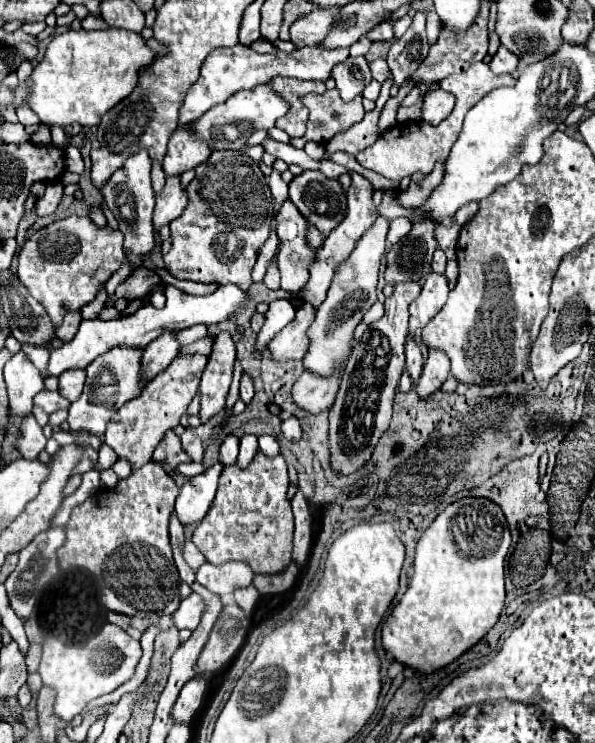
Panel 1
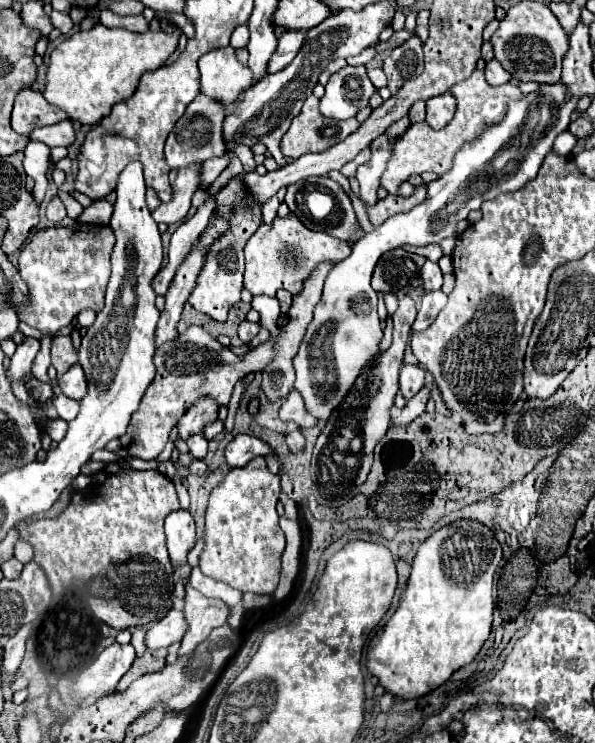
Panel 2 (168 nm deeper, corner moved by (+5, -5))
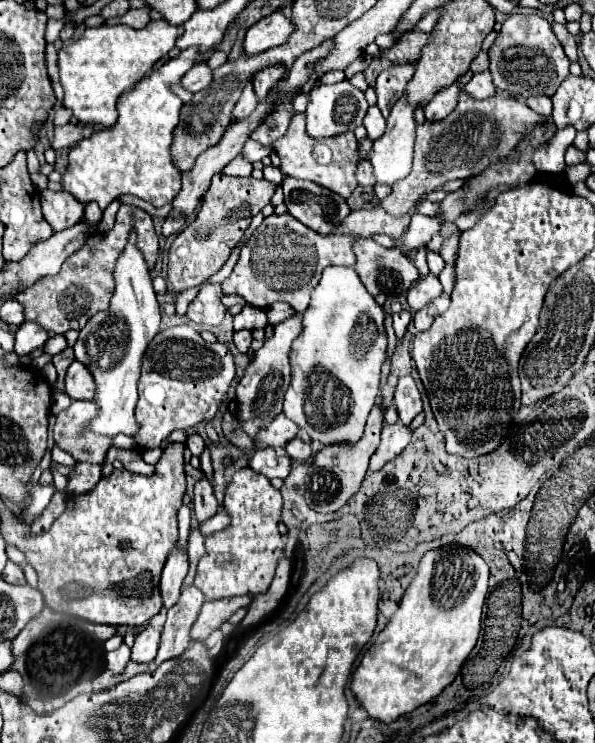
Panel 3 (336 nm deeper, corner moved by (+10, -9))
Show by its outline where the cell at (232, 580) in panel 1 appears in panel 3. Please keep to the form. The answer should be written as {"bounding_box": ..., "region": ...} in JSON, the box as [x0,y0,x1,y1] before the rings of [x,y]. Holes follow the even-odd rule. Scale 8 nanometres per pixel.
{"bounding_box":[154,586,204,664],"region":[[[196,586],[182,588],[182,596],[178,604],[168,610],[160,648],[154,658],[156,664],[162,664],[164,660],[182,654],[190,646],[190,640],[186,640],[186,636],[190,634],[190,628],[196,622],[202,604],[204,604],[204,594]]]}

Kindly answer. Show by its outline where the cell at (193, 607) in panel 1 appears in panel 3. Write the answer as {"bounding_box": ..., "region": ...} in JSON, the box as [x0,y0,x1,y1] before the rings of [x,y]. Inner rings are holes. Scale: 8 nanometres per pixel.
{"bounding_box":[132,626,160,664],"region":[[[146,626],[138,636],[132,646],[132,662],[146,664],[152,662],[160,644],[160,632],[154,630],[152,626]]]}

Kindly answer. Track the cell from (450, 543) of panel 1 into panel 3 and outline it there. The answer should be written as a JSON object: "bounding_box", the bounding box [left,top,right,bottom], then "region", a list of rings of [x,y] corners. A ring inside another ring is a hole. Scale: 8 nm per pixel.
{"bounding_box":[350,544,490,724],"region":[[[452,544],[426,552],[426,556],[420,560],[416,578],[408,586],[396,614],[378,634],[374,644],[366,650],[360,666],[352,674],[350,690],[372,720],[390,724],[398,716],[432,702],[436,696],[442,694],[446,686],[454,682],[460,666],[468,658],[480,634],[482,608],[488,596],[488,576],[490,572],[486,562],[468,548]]]}

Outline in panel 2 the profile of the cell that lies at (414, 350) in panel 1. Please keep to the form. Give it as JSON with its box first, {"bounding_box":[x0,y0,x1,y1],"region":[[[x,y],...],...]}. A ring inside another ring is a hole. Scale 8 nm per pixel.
{"bounding_box":[399,364,425,400],"region":[[[403,364],[401,378],[399,378],[399,390],[403,392],[405,400],[413,398],[425,384],[425,370],[415,364]]]}

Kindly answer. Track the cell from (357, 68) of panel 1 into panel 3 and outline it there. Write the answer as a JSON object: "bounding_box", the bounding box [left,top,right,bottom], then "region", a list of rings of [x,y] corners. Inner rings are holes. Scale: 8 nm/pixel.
{"bounding_box":[306,80,368,138],"region":[[[342,80],[338,84],[326,86],[320,84],[310,92],[308,106],[306,106],[306,132],[312,138],[332,138],[338,136],[340,132],[352,132],[356,130],[368,110],[368,102],[364,98],[364,92],[354,88],[348,80]]]}

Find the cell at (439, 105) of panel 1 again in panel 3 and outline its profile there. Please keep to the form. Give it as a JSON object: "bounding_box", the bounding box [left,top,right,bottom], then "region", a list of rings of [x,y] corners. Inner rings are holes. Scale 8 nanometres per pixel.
{"bounding_box":[424,84,460,120],"region":[[[450,84],[448,88],[442,88],[426,106],[424,106],[424,114],[428,120],[442,120],[444,116],[448,116],[456,104],[458,104],[458,94],[460,94],[460,86],[458,84]]]}

